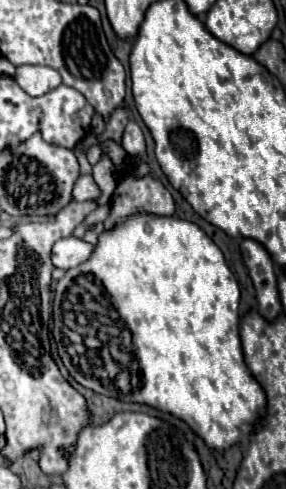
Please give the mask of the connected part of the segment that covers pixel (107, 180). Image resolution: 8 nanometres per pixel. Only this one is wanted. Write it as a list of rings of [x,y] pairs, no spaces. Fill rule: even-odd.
[[[103,154],[103,158],[93,166],[93,178],[101,190],[99,198],[95,200],[97,206],[105,206],[109,204],[109,196],[113,194],[113,184],[117,182],[117,176],[115,176],[115,168],[111,164],[111,160]]]

